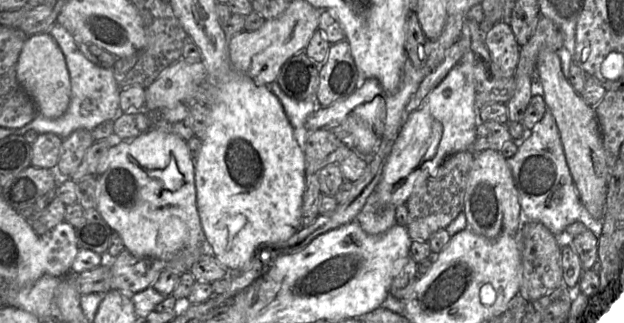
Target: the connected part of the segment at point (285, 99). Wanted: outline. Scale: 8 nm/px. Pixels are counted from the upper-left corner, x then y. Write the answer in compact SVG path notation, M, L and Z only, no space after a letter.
M276 81L269 85L269 89L281 102L284 111L293 126L296 139L304 150L308 137L306 120L309 115L316 111L314 100L296 100L288 96Z

